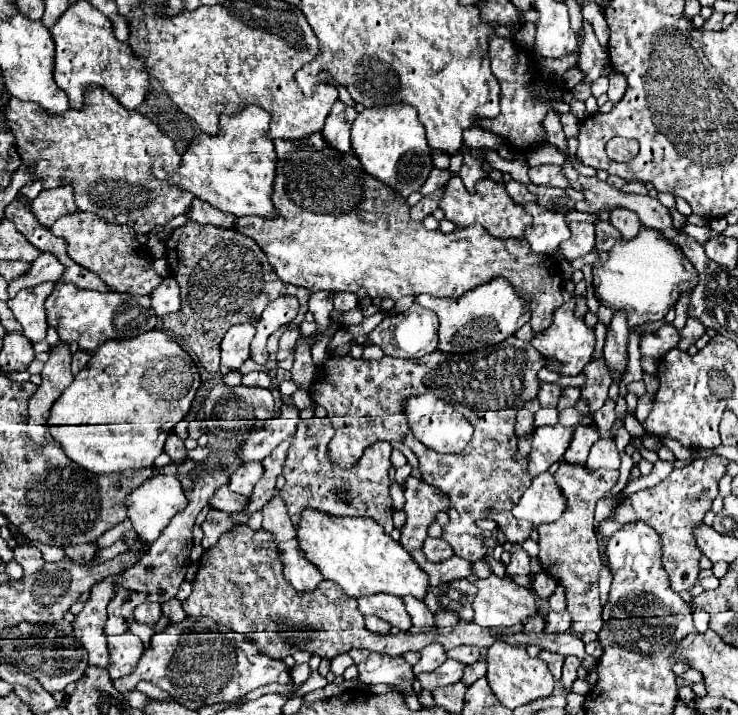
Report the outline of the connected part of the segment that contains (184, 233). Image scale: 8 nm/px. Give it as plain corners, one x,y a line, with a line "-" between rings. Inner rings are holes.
190,220
184,226
176,228
168,236
166,244
166,260
176,282
180,284
182,308
176,314
166,314
162,318
162,326
190,354
194,354
198,364
208,372
216,374
220,370
220,340
226,330
242,322
256,324
262,310
274,298
284,294
296,296
300,300
300,312
292,324
280,327
268,338
266,348
269,354
277,352
278,340
286,329
299,328
302,324
304,314
308,310
310,292
306,288
282,282
268,264
260,246
252,238
236,230
222,230
210,224
200,226
198,222
-
168,242
176,244
170,246

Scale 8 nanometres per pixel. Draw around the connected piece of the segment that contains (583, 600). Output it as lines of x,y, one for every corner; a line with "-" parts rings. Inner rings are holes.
562,460
554,480
568,500
568,510
556,522
538,526
538,558
544,572
554,576
566,588
566,606
572,616
572,630
576,634
598,634
602,628
602,606
598,598
598,574
602,560
594,536
594,508
596,502
618,482
618,470
588,470
584,464
568,464

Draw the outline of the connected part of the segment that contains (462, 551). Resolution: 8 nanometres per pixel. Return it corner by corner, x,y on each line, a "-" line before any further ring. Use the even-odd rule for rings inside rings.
510,336
496,346
466,354
444,354
436,350
420,360
400,360
388,356
380,360
354,360
346,354
332,356
316,366
310,396
314,404
326,408
336,430
328,444
328,460
334,466
354,466
356,460
362,458
364,450
380,440
406,444
420,462
424,482
440,488
450,500
450,524
444,526
442,538
452,544
456,556
476,562
486,556
482,530
476,526
478,520
492,518
510,544
522,544
534,530
530,522
516,520
512,516
512,508
532,480
524,474
528,458
514,458
518,451
514,422
518,408
536,398
540,384
536,372
544,366
546,362
538,350
516,336
-
416,394
436,394
438,398
444,398
444,402
448,402
454,410
460,410
462,416
474,426
474,436
461,453
432,454
432,450
412,438
412,430
404,414
404,400

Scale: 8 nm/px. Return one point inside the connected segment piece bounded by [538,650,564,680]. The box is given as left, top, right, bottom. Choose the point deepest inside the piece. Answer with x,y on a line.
554,661

